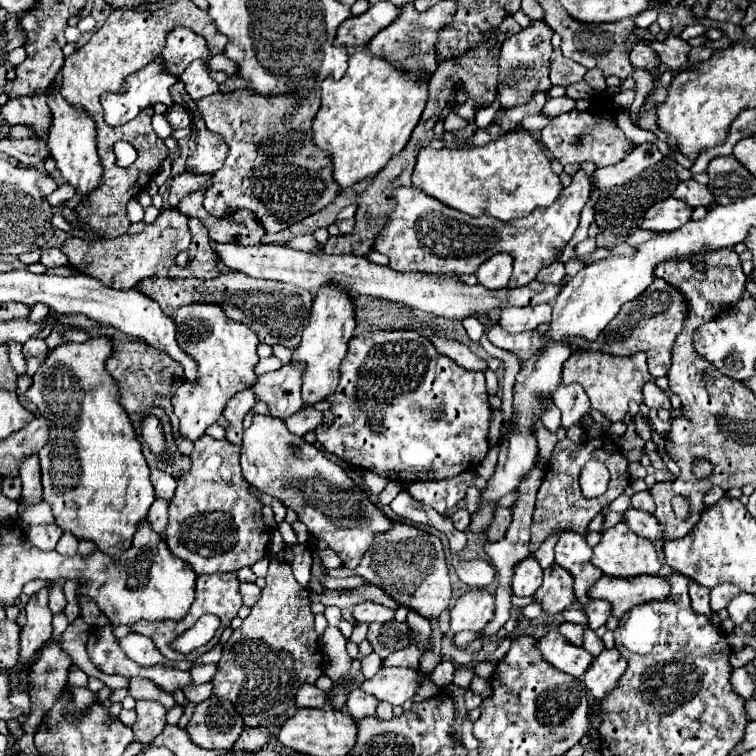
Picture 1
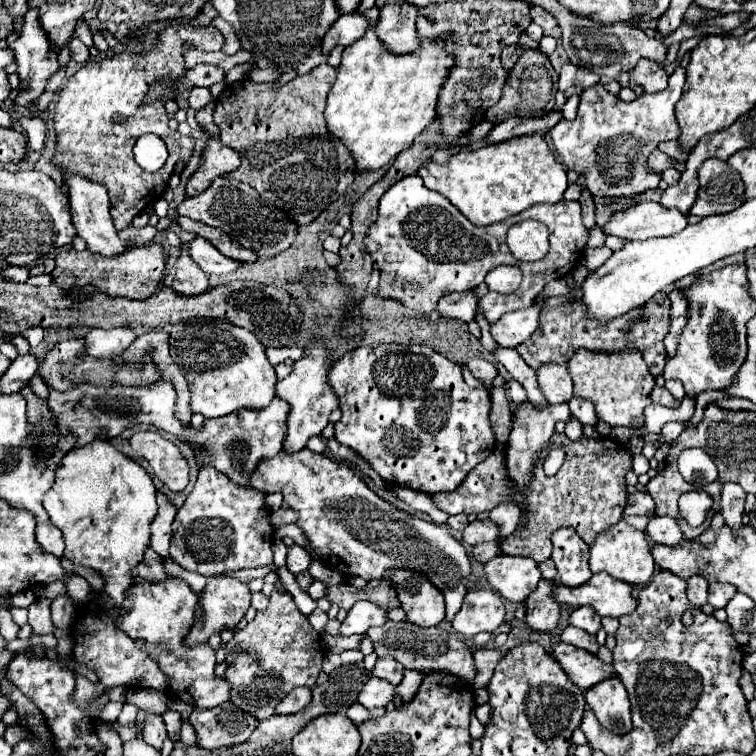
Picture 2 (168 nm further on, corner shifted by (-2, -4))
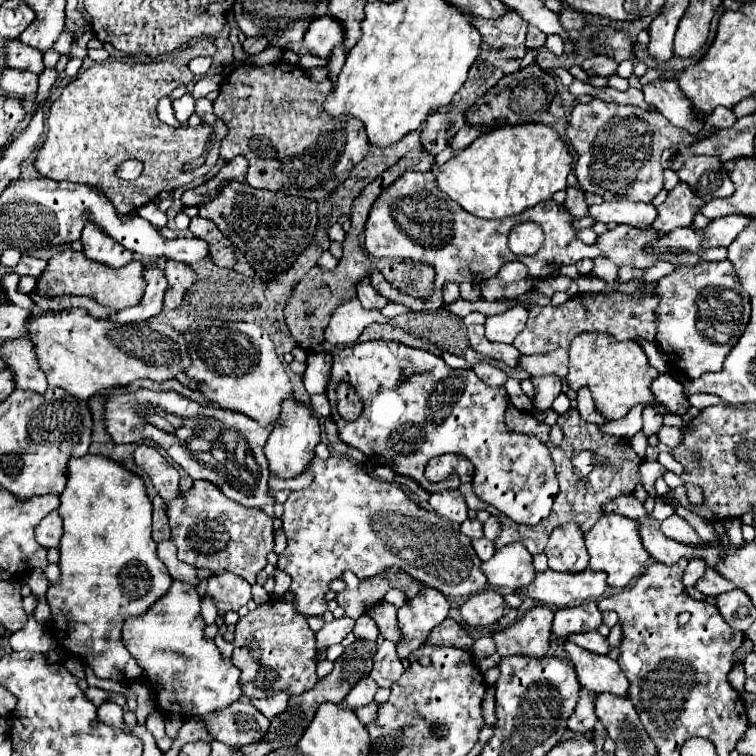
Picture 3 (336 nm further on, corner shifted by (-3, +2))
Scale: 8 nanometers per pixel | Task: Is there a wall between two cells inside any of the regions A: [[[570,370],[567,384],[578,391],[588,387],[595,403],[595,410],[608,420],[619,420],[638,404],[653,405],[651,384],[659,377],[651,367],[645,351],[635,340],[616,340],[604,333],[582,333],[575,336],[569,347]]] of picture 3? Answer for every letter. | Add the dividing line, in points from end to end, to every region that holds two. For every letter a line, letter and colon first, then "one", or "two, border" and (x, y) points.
A: one

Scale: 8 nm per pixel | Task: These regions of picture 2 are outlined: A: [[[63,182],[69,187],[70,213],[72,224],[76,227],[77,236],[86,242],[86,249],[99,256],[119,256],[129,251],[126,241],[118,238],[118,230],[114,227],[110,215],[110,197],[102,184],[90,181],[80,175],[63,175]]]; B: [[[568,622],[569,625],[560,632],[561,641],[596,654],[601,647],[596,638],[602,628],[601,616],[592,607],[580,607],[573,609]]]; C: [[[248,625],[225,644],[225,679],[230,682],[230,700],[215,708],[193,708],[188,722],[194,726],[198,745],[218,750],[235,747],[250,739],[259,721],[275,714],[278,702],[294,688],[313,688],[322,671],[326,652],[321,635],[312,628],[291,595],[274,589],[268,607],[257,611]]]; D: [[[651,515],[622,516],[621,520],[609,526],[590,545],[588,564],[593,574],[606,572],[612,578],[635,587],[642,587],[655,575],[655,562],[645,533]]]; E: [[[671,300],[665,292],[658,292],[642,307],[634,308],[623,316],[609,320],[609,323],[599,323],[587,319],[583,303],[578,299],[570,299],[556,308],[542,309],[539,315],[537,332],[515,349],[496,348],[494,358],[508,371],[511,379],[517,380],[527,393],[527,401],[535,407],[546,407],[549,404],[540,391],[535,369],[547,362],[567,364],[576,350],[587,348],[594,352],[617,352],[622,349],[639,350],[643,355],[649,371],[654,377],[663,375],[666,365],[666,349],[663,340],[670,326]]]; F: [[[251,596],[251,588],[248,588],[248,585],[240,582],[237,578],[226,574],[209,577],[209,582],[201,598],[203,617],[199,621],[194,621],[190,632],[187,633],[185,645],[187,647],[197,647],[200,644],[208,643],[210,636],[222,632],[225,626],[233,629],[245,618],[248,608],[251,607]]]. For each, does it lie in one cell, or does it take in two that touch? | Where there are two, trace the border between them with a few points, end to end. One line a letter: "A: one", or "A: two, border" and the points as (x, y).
A: one
B: two, border (569, 625), (579, 627), (595, 635)
C: two, border (229, 701), (244, 711), (258, 721)
D: two, border (621, 519), (629, 525), (644, 531)
E: two, border (515, 348), (517, 353), (534, 369)
F: one

